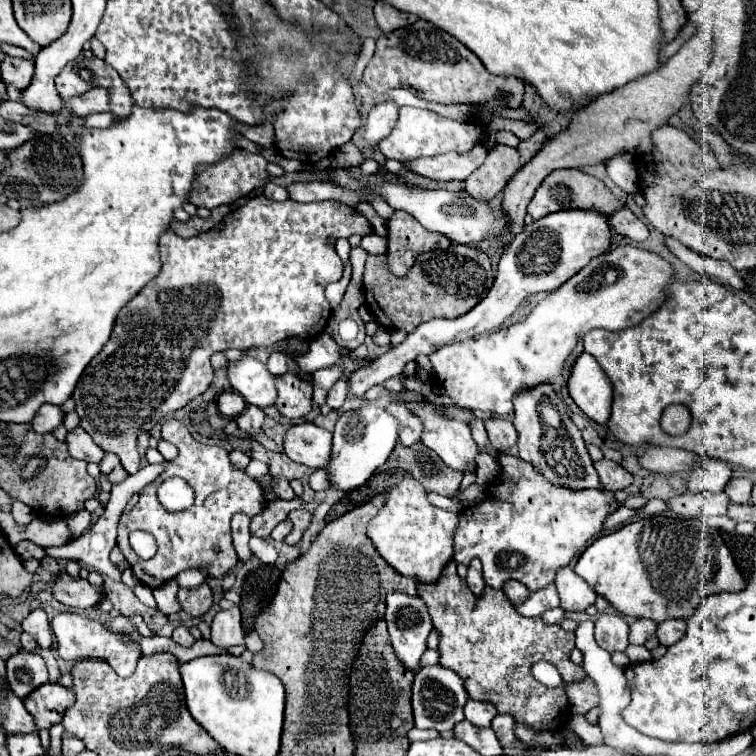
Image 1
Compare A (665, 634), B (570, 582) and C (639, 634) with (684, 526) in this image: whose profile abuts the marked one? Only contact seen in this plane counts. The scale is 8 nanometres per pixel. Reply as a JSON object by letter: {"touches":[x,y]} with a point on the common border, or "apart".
{"A":{"touches":[671,618]},"B":{"touches":[586,580]},"C":{"touches":[648,618]}}

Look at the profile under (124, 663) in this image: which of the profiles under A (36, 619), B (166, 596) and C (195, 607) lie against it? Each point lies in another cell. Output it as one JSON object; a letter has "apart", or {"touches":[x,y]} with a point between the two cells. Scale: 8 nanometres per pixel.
{"A":{"touches":[50,627]},"B":"apart","C":"apart"}

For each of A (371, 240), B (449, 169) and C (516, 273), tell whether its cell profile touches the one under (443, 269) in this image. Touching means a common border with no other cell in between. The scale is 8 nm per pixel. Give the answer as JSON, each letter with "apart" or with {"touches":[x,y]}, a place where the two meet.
{"A":{"touches":[377,253]},"B":"apart","C":{"touches":[460,315]}}

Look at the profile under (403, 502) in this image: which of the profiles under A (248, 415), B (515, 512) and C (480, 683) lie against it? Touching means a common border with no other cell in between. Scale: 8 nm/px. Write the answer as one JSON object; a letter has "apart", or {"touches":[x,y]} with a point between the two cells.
{"A":"apart","B":{"touches":[452,536]},"C":{"touches":[439,576]}}

